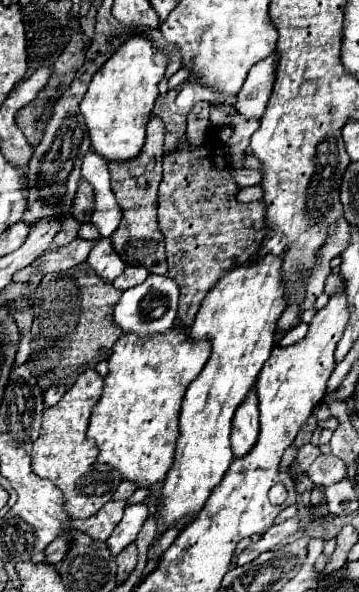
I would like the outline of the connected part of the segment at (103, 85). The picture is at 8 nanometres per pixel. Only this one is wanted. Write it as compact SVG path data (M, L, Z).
M147 37L127 39L99 69L81 101L91 147L109 161L133 159L145 143L145 125L151 119L153 105L159 97L159 81L169 65L167 55L157 49Z

